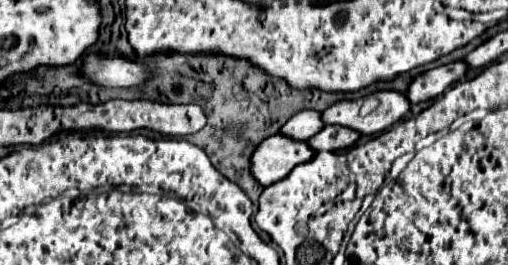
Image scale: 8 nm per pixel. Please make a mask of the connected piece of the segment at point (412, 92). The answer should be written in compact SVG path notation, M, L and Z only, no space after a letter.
M457 60L451 64L443 64L437 68L431 68L423 74L419 74L407 90L407 100L411 100L411 104L419 104L431 98L437 98L439 94L443 94L449 86L453 86L457 80L461 80L467 72L467 64Z

